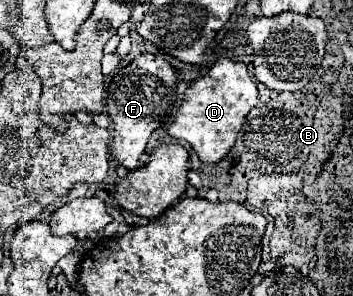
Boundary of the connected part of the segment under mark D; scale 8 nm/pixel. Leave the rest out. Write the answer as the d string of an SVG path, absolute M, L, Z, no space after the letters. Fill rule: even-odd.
M219 58L209 74L189 84L183 94L183 102L177 110L175 120L169 124L169 136L177 140L185 140L199 156L201 162L219 162L233 148L237 134L243 126L245 116L251 108L257 106L257 86L249 76L247 66L243 62L233 62L229 58Z

